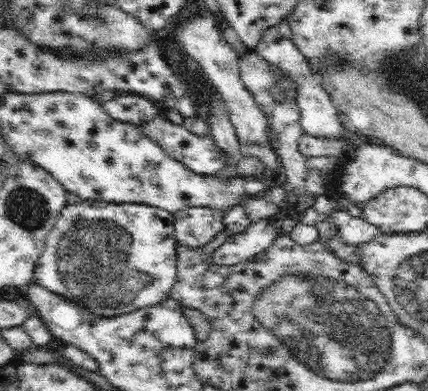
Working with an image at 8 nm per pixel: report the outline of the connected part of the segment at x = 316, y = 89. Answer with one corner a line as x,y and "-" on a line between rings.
278,26
268,27
262,33
262,39
260,39
253,50
257,53
257,58
265,59
268,63
283,69
295,81
297,87
295,102
299,107
300,125
304,133
314,137
322,136
326,138
346,138
348,136
349,133
346,129
343,129
336,108
328,92
321,84
320,78
312,72
308,60
306,60
304,54
294,45
294,42
290,39
285,39
278,32

